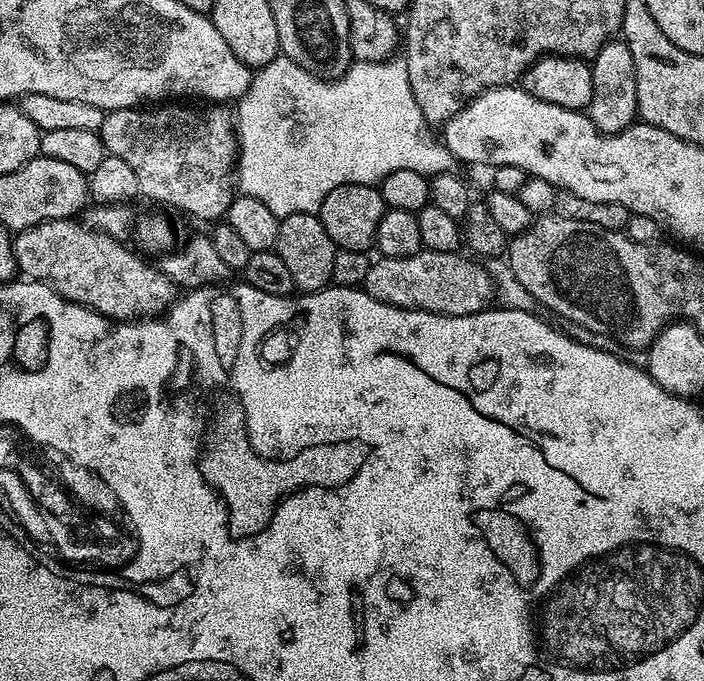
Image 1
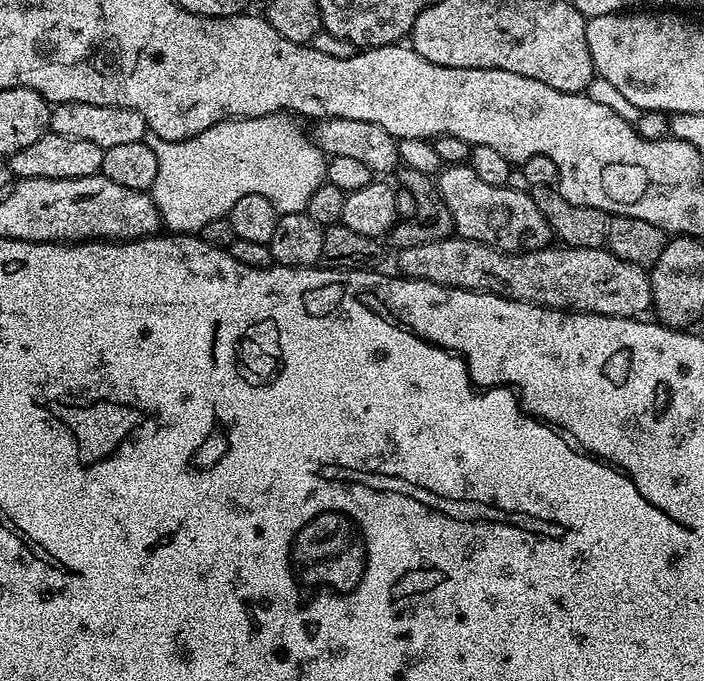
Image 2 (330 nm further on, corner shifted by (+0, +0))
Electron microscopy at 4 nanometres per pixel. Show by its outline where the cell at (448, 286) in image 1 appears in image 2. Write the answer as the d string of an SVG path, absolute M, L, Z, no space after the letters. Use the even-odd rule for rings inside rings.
M449 238L447 240L439 240L438 242L422 242L418 246L406 246L399 249L394 264L398 267L399 275L410 280L425 280L426 282L434 282L441 284L447 288L465 288L471 292L494 292L497 296L505 296L511 300L521 300L527 304L541 304L543 308L559 308L561 312L593 312L599 316L626 316L629 318L640 318L645 315L644 311L652 308L652 281L649 273L643 268L639 268L636 264L626 262L622 258L618 258L607 247L603 248L570 248L567 246L549 246L540 248L536 252L500 252L496 248L486 246L477 240L465 240L463 238Z

